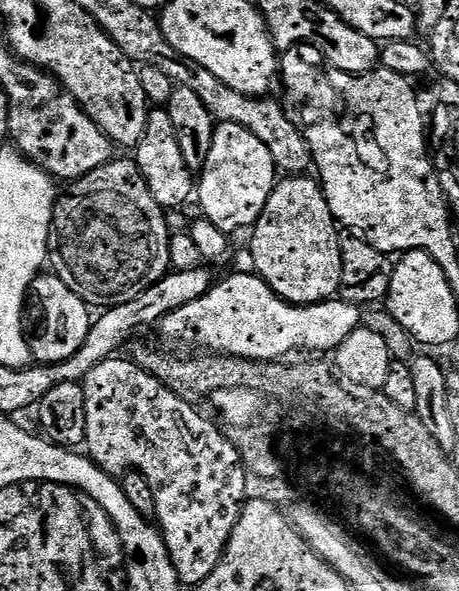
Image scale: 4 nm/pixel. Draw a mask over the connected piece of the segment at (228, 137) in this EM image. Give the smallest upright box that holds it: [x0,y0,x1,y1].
[197,123,277,234]

